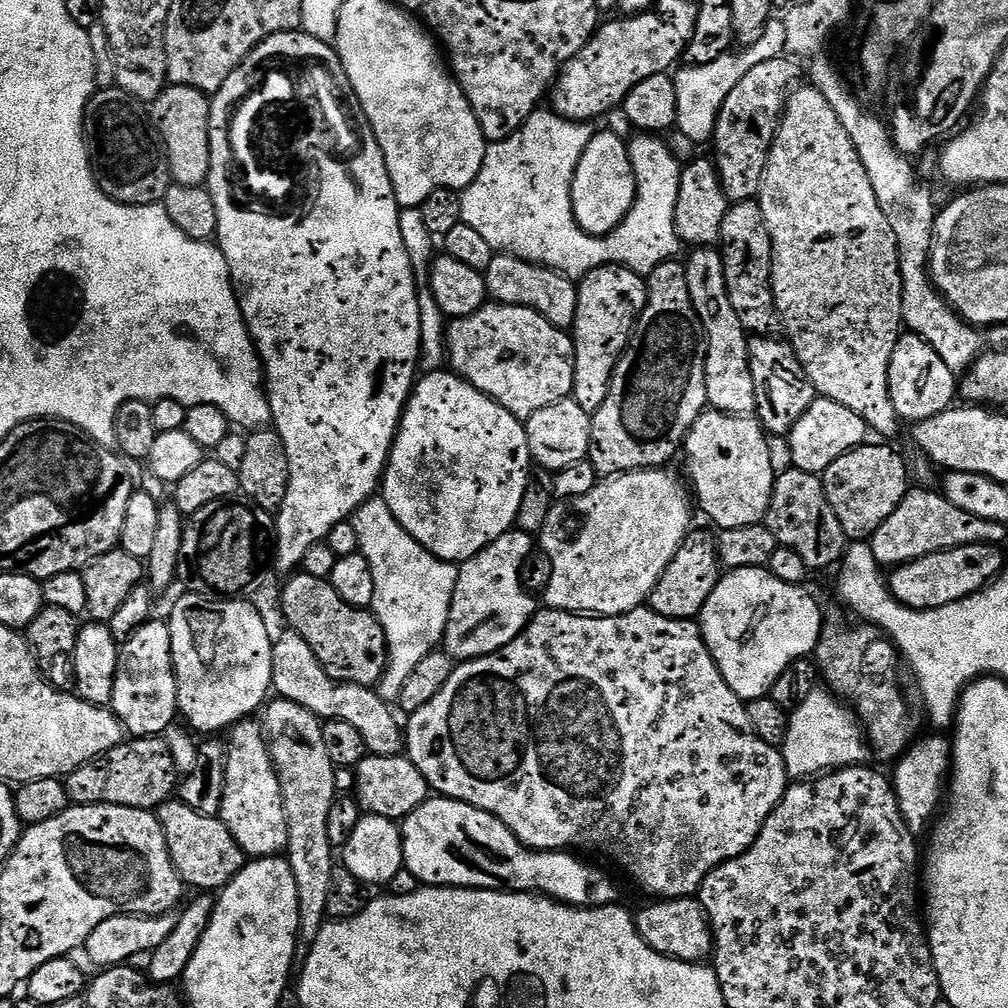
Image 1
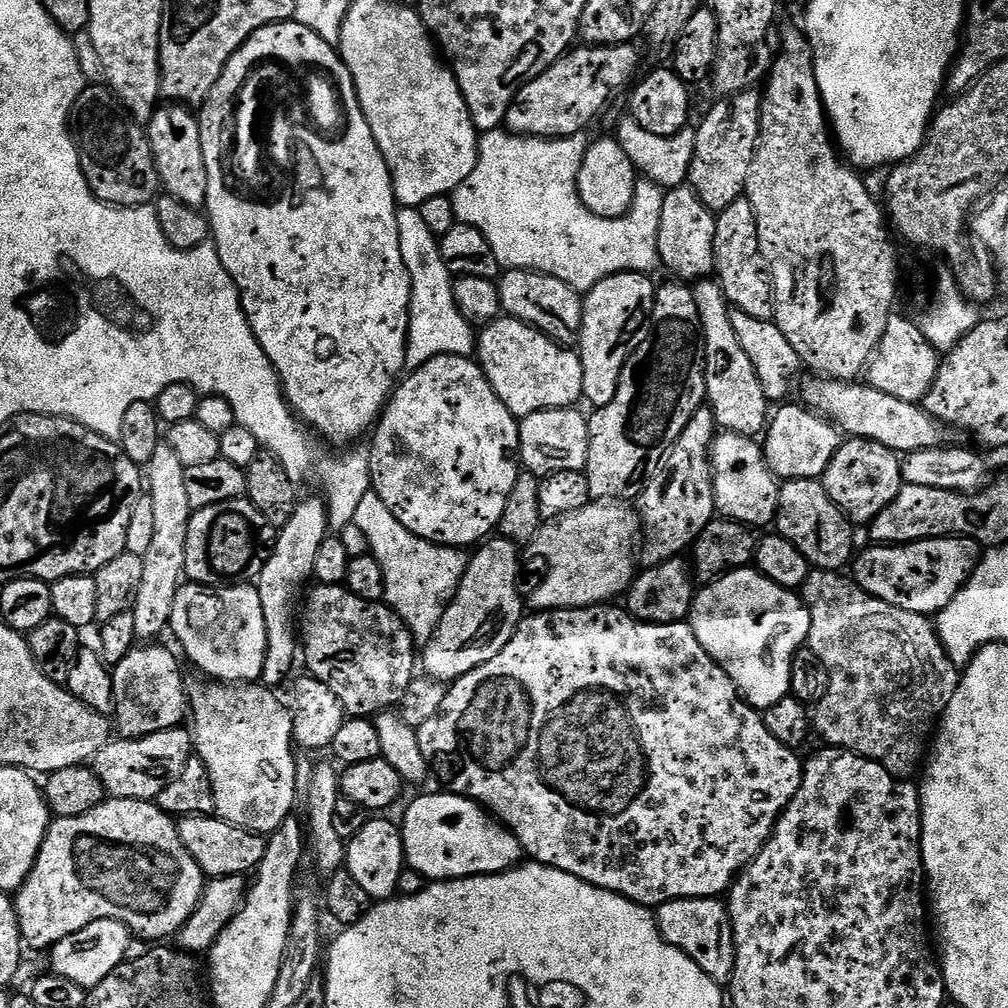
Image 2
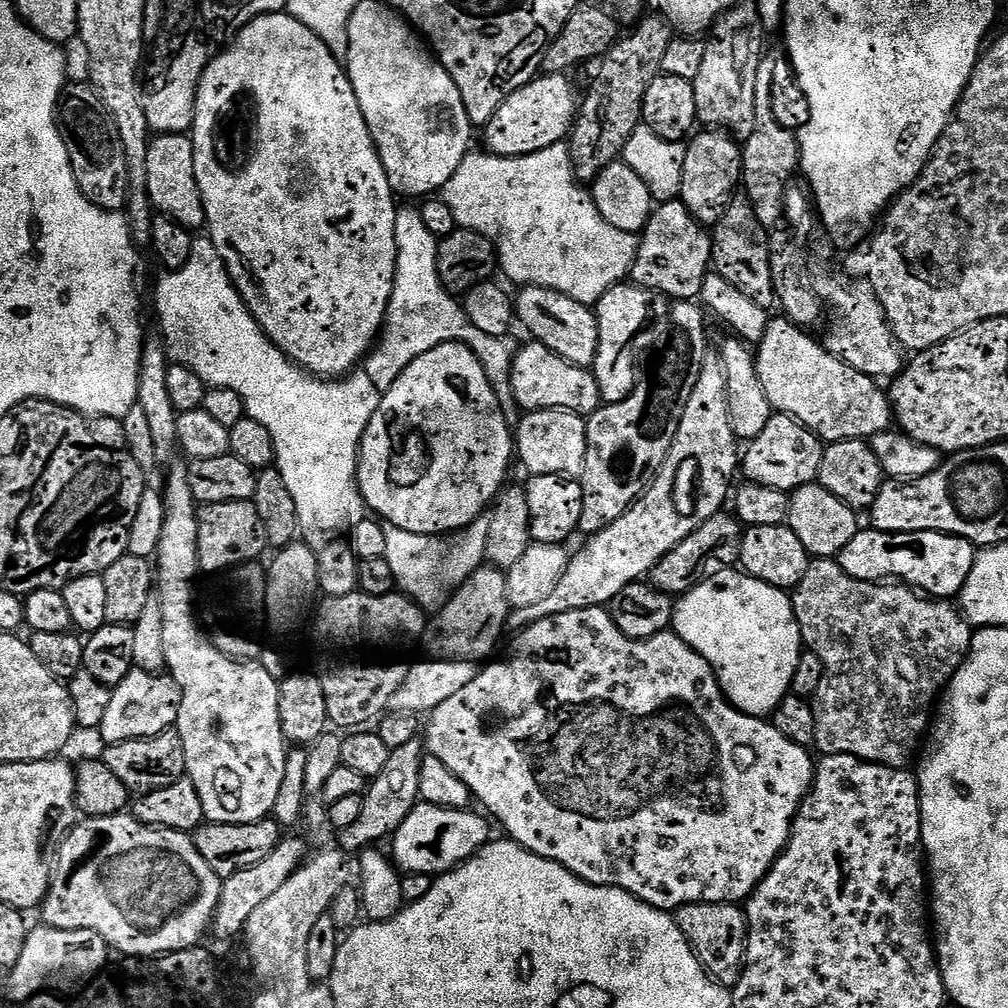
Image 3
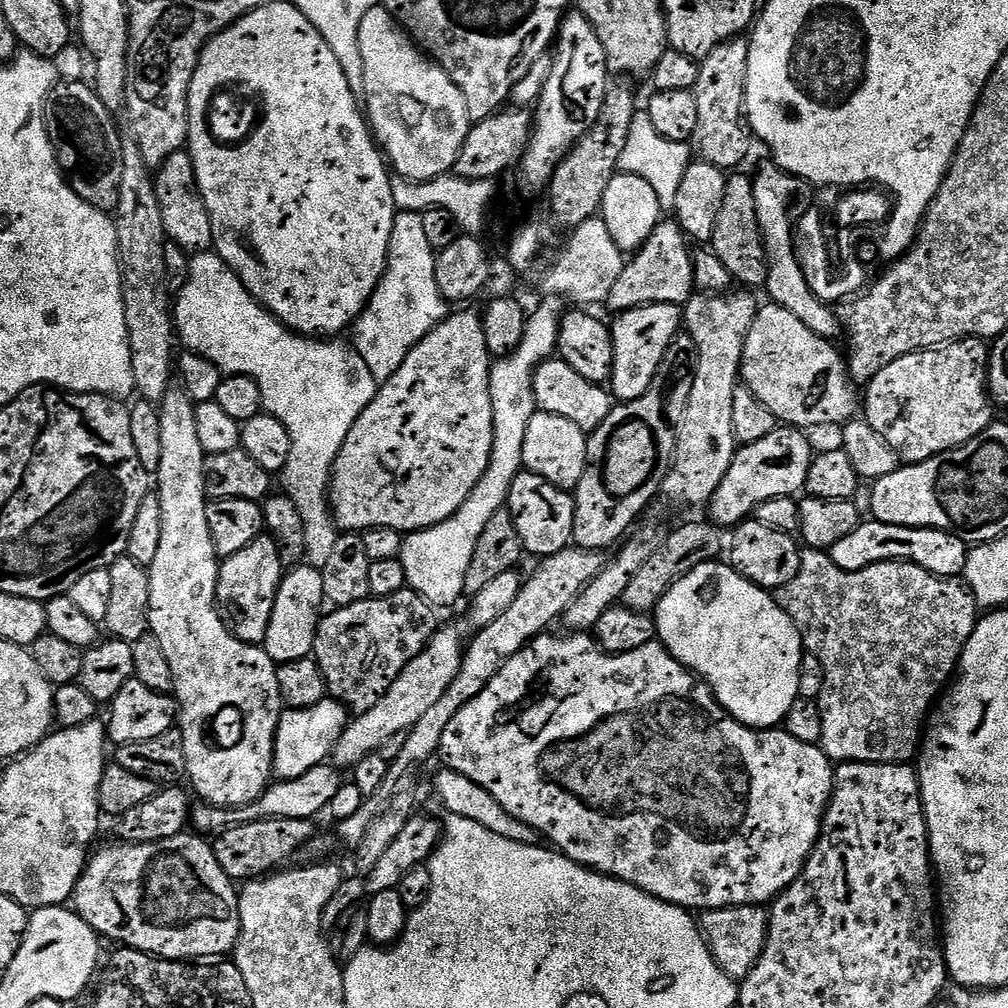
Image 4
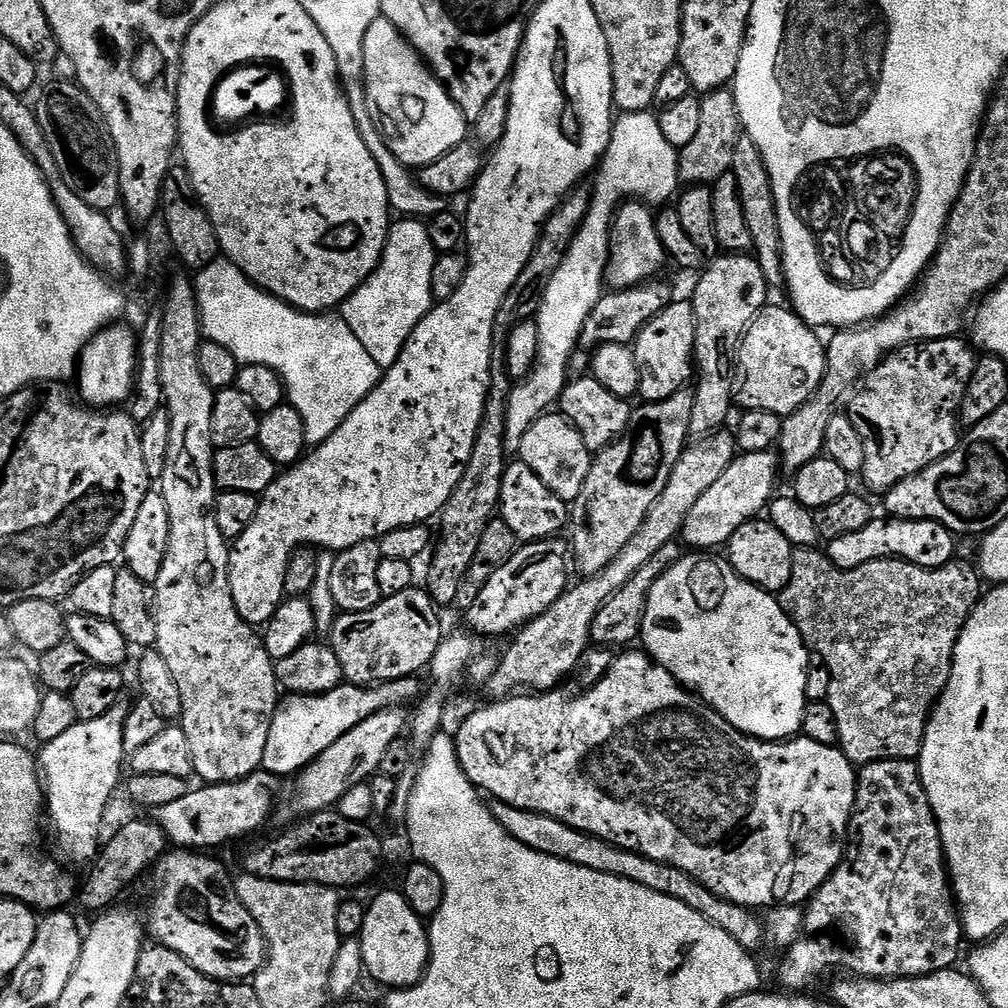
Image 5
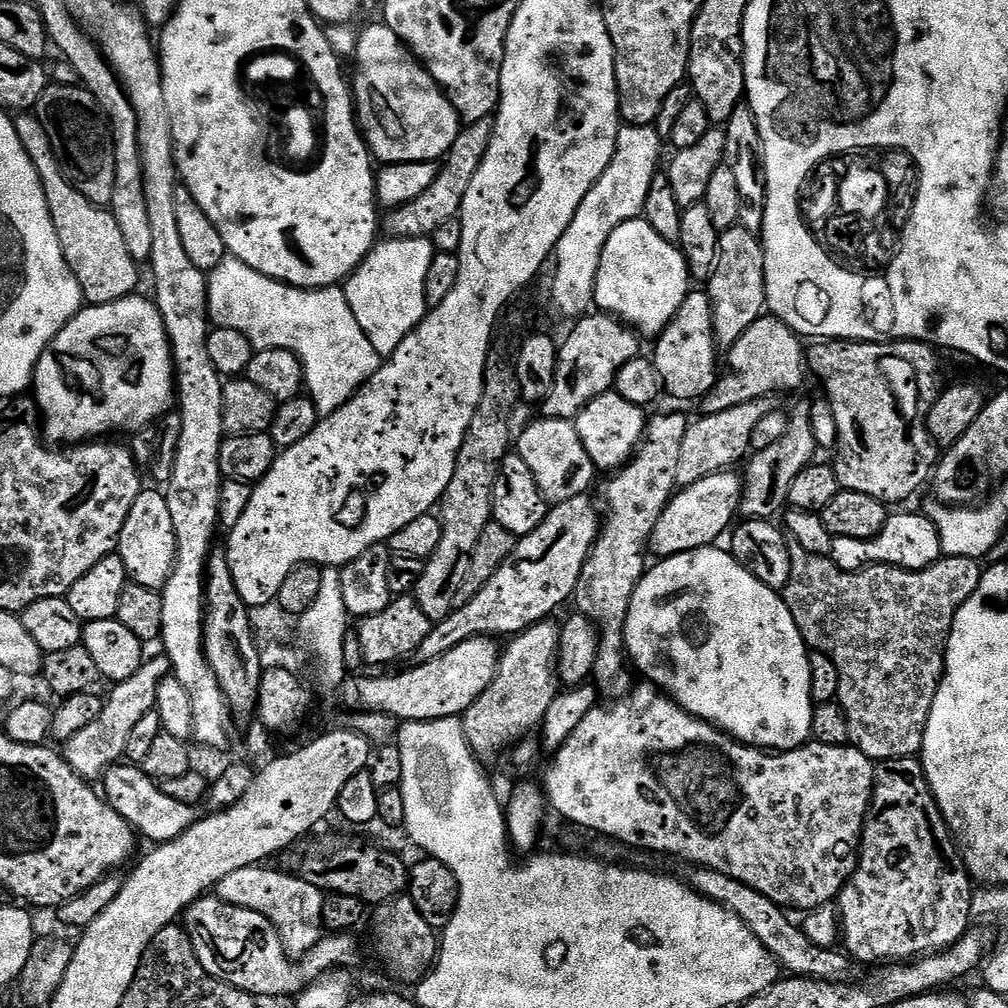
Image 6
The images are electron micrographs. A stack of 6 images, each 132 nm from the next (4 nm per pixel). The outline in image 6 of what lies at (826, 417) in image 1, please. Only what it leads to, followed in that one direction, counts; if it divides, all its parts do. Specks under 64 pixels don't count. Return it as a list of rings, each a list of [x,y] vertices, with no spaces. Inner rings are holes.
[[[732,470],[716,472],[693,484],[683,485],[668,501],[662,518],[658,518],[658,526],[654,526],[650,541],[651,555],[663,558],[715,545],[719,541],[716,539],[733,527],[732,515],[735,517],[740,511],[742,480],[734,473]]]

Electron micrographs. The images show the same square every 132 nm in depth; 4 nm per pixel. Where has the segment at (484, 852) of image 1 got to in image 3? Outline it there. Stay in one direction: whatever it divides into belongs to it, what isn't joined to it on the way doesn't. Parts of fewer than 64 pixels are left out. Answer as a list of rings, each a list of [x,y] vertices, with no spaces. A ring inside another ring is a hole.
[[[420,802],[406,818],[406,822],[402,822],[396,835],[391,837],[391,855],[405,873],[421,872],[435,878],[451,872],[453,868],[474,856],[479,848],[489,843],[487,823],[489,824],[489,821],[476,810],[443,808]]]

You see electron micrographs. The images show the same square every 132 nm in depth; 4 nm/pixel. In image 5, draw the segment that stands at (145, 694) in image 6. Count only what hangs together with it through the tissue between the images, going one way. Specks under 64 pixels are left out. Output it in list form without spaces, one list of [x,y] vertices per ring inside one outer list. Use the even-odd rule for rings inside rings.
[[[122,698],[113,708],[106,710],[102,718],[93,720],[81,720],[66,734],[58,738],[47,741],[44,748],[38,752],[38,767],[44,785],[44,794],[46,797],[46,812],[52,816],[52,828],[56,831],[56,844],[60,847],[60,852],[68,860],[73,860],[76,864],[87,865],[95,861],[101,847],[102,840],[99,840],[100,827],[104,824],[104,811],[108,808],[108,803],[112,800],[112,795],[116,792],[116,787],[121,787],[122,776],[120,780],[120,767],[125,767],[126,756],[122,751],[122,734],[126,726],[126,718],[130,704],[127,699]]]

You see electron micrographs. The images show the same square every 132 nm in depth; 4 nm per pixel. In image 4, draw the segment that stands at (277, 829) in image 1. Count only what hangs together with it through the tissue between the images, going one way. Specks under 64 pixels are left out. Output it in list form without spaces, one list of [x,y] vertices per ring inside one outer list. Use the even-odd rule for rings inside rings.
[[[169,387],[163,400],[159,401],[160,421],[162,422],[162,462],[160,469],[154,474],[154,488],[160,494],[162,502],[162,543],[158,545],[158,554],[152,564],[147,565],[148,577],[150,578],[150,610],[148,611],[148,631],[161,646],[162,654],[170,666],[170,674],[173,675],[174,699],[178,705],[178,727],[184,739],[186,750],[186,770],[188,771],[187,783],[192,783],[191,791],[200,795],[199,799],[205,804],[214,804],[217,808],[241,809],[255,800],[267,790],[269,784],[273,783],[274,773],[272,771],[272,755],[274,754],[274,738],[276,727],[280,721],[282,701],[278,686],[278,674],[276,661],[270,659],[264,652],[263,647],[255,644],[242,642],[231,632],[216,602],[216,587],[220,577],[221,561],[214,550],[214,542],[210,538],[210,522],[206,522],[206,510],[209,501],[204,491],[204,458],[205,452],[202,444],[198,442],[198,429],[194,423],[196,405],[192,399],[184,393],[183,387]]]

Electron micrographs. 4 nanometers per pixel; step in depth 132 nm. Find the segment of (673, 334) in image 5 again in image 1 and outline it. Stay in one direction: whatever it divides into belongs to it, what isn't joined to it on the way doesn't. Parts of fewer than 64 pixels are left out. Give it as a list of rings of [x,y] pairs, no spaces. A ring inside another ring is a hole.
[[[607,264],[587,272],[579,281],[576,294],[578,308],[570,329],[572,344],[576,348],[571,399],[591,414],[606,402],[606,394],[610,394],[616,364],[636,331],[636,320],[648,301],[648,286],[645,277],[637,272],[631,272],[620,264]]]

